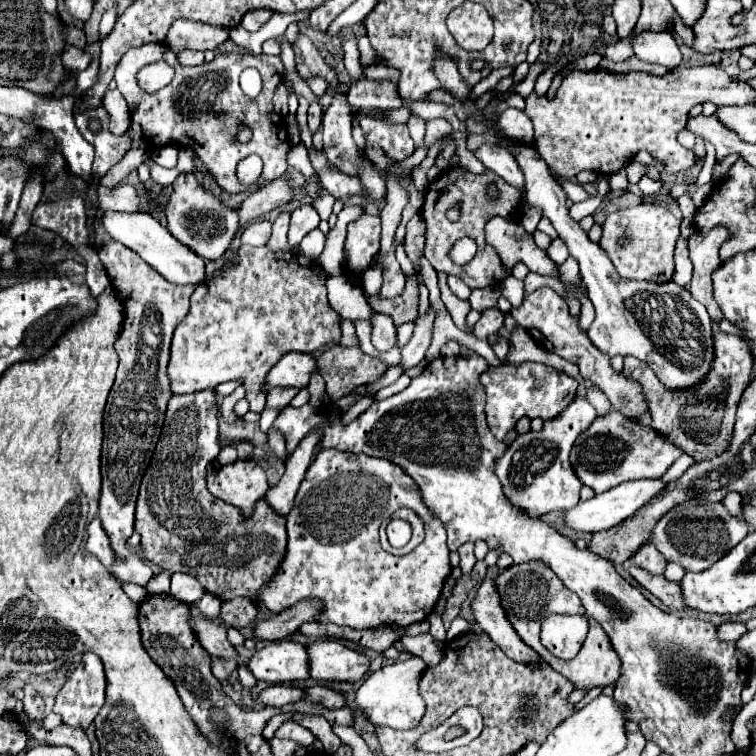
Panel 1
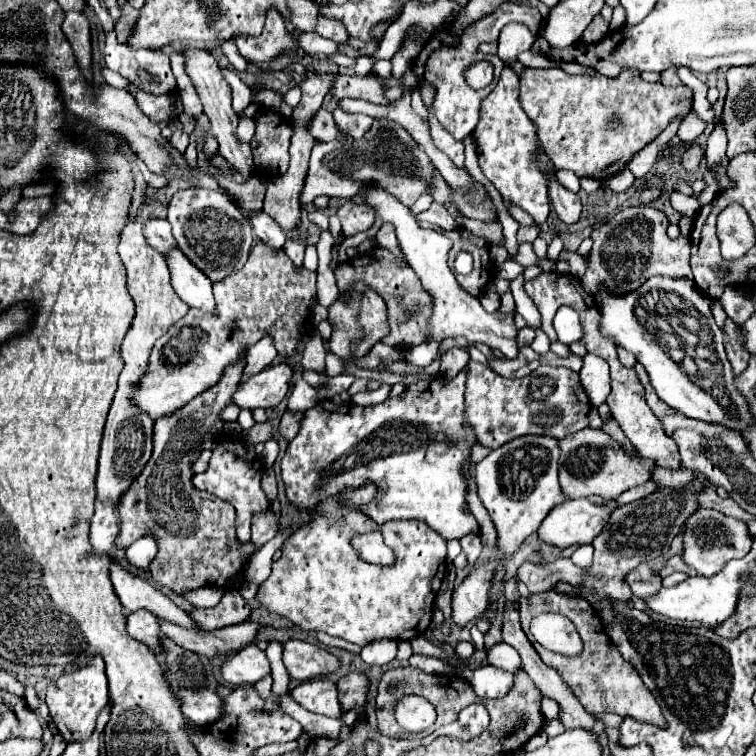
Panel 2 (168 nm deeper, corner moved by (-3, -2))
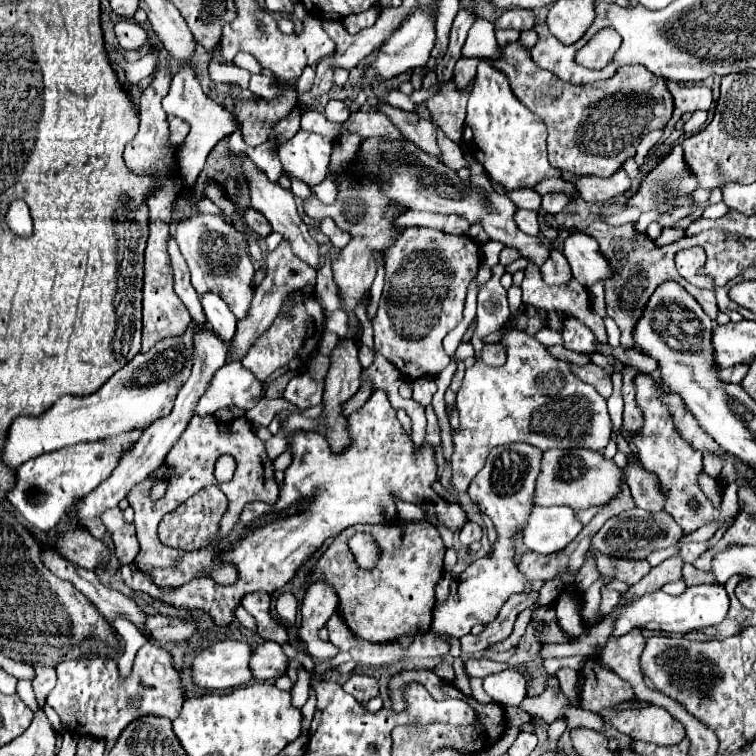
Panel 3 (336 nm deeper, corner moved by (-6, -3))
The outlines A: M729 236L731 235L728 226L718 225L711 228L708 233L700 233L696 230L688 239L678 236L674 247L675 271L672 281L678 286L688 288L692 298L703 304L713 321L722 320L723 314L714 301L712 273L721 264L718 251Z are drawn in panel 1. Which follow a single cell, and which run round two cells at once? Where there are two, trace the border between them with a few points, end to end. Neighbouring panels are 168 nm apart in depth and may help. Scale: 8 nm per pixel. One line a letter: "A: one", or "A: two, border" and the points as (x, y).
A: two, border (688, 239), (686, 249), (692, 267), (688, 287)

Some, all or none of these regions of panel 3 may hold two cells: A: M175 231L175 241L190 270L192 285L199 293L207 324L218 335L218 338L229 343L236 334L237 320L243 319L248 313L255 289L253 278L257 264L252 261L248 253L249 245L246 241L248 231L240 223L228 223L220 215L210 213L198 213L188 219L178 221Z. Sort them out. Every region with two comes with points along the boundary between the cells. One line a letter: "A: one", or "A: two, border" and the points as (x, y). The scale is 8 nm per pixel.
A: two, border (199, 294), (205, 291), (216, 293), (227, 304), (236, 320)

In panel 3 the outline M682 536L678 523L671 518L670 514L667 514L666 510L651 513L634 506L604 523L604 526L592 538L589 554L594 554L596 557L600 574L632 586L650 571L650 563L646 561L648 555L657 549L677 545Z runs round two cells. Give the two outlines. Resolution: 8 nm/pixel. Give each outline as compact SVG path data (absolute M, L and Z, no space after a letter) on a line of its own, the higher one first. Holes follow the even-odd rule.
M631 507L621 514L608 519L600 531L592 538L591 546L599 548L603 555L618 559L646 560L657 549L666 549L677 545L683 534L678 523L666 510L651 513L641 507Z
M591 546L589 554L594 554L598 571L603 576L620 580L628 586L635 585L650 571L650 563L646 560L618 559L603 555L599 548Z

